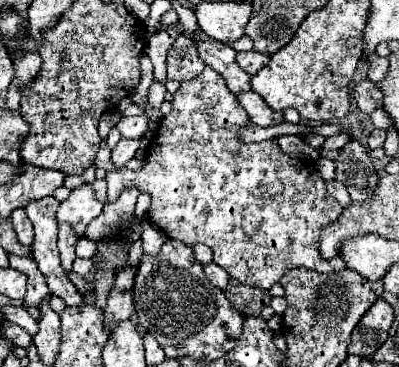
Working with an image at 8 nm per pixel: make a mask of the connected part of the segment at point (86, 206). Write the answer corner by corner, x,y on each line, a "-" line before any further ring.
84,184
58,206
56,222
58,224
70,224
70,228
76,232
76,236
84,236
86,226
102,212
102,202
94,198
94,192
90,192
90,184

